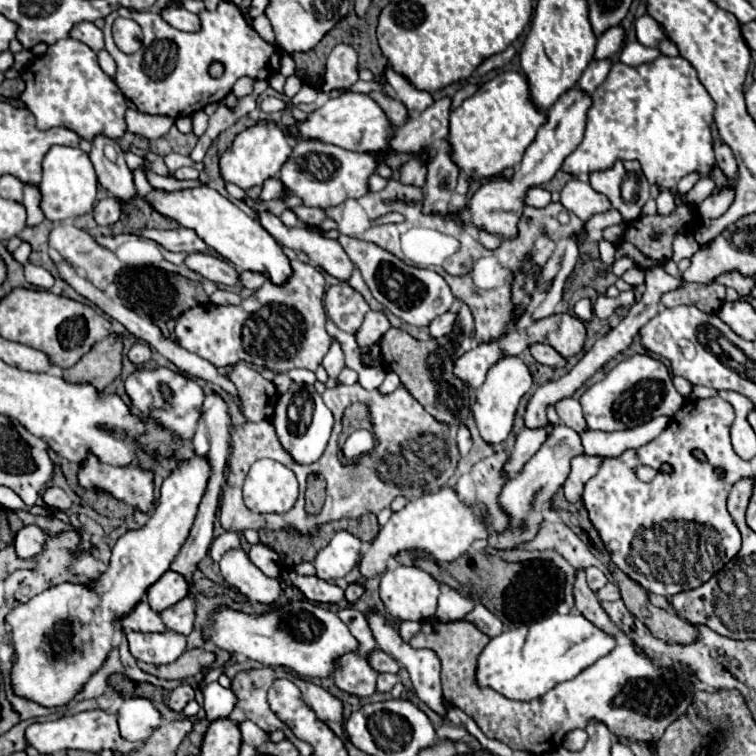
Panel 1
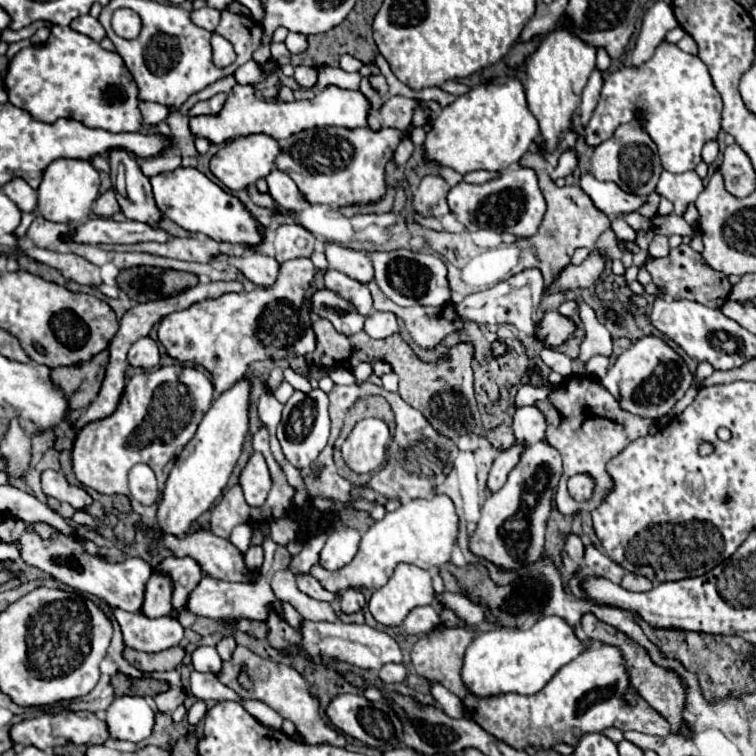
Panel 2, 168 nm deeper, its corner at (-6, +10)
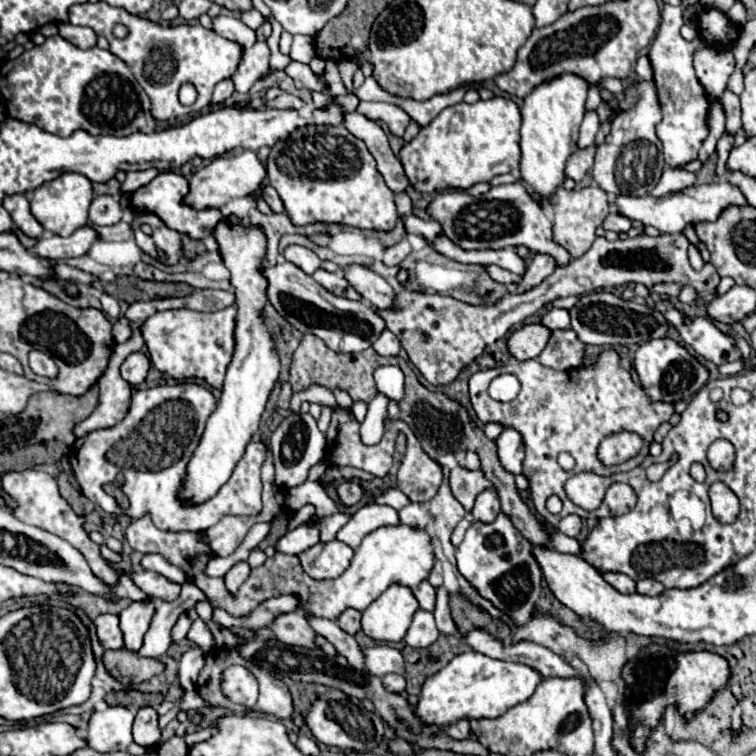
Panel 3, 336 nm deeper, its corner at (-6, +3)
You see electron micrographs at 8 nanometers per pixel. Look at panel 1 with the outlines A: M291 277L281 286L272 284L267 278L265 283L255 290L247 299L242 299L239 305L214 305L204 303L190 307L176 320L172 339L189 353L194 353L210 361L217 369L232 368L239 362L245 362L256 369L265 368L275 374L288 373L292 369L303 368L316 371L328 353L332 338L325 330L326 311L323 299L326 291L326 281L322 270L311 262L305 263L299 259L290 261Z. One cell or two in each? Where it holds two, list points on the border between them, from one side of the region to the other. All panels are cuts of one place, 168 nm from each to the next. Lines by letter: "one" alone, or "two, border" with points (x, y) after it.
A: one

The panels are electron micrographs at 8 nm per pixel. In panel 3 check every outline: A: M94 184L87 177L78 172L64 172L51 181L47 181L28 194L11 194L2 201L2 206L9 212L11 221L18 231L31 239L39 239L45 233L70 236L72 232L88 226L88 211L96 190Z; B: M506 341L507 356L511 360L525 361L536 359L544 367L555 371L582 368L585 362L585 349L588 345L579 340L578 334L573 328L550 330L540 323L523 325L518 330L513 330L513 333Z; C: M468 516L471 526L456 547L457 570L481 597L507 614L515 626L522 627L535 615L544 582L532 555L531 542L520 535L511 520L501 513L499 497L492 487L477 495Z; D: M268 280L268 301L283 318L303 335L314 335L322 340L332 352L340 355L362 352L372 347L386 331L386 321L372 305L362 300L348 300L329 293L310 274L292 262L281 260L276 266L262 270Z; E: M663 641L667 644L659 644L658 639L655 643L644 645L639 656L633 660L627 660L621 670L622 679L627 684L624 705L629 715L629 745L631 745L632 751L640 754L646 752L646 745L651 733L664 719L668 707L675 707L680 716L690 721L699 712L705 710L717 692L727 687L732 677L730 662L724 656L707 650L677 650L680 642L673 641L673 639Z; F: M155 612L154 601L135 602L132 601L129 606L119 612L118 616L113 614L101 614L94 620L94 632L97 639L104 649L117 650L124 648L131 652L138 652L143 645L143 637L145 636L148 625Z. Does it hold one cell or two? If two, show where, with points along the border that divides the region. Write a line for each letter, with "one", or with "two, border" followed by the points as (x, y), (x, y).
A: two, border (29, 196), (30, 213), (46, 232)
B: two, border (551, 330), (546, 344), (536, 359)
C: two, border (500, 513), (489, 523), (472, 523)
D: one
E: one
F: two, border (118, 616), (118, 627), (122, 634), (124, 647)

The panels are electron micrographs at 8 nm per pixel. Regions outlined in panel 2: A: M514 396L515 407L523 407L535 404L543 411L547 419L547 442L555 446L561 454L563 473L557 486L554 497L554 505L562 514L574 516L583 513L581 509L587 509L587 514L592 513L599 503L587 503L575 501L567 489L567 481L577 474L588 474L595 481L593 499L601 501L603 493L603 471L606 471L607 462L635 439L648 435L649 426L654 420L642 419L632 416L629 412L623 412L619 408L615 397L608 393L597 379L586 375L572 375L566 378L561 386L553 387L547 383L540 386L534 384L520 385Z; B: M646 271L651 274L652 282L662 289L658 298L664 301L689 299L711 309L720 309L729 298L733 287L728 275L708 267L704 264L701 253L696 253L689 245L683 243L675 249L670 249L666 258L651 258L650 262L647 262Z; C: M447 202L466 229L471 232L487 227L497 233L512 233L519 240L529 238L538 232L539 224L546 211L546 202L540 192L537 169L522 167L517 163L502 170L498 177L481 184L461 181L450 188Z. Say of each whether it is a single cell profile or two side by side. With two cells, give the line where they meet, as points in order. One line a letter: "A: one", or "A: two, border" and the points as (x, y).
A: two, border (554, 388), (547, 400), (536, 400), (533, 403)
B: one
C: one

